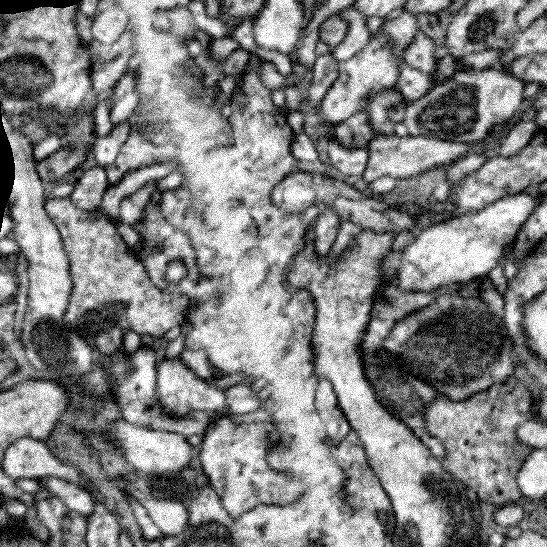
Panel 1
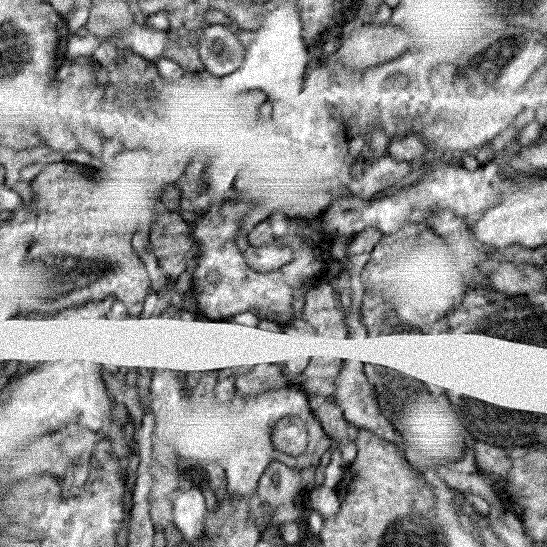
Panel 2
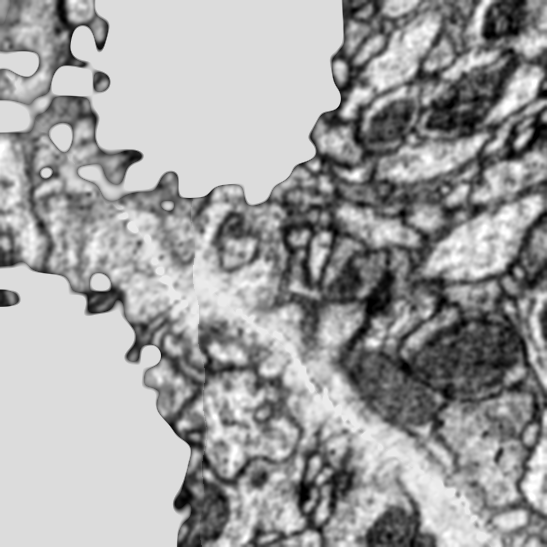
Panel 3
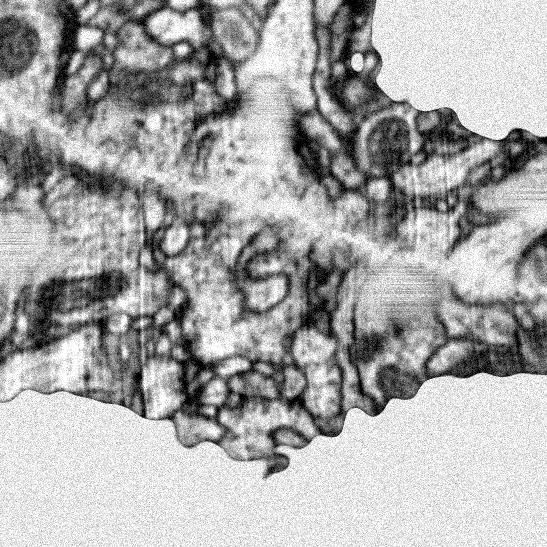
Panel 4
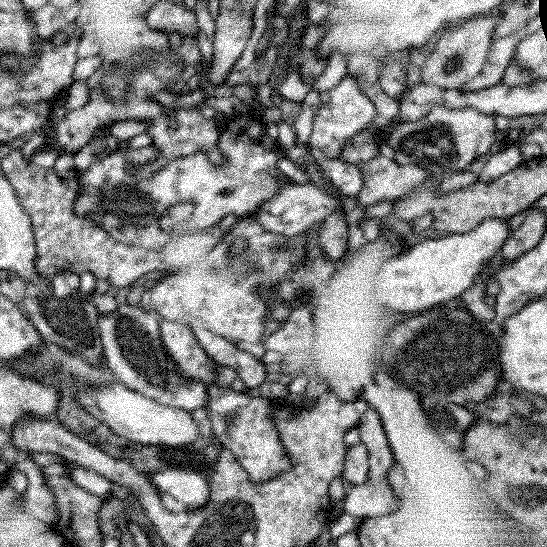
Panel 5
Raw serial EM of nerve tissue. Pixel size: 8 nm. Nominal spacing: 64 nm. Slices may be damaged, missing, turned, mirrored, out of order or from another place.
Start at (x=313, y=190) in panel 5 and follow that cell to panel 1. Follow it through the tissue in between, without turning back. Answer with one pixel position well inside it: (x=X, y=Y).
(x=297, y=191)

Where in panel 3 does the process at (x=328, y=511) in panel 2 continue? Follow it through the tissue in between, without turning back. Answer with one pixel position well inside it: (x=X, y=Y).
(x=324, y=509)

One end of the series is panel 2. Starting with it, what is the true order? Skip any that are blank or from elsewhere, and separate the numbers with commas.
2, 4, 3, 1, 5

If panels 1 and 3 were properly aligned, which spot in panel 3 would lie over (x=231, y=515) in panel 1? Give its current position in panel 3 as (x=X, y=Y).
(x=223, y=474)

